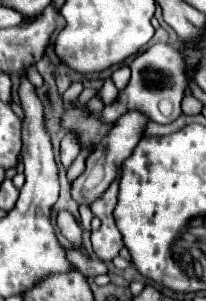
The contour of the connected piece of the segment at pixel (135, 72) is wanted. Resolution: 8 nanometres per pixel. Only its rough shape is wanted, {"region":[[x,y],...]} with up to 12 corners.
{"region":[[153,44],[131,66],[121,90],[127,102],[101,116],[129,110],[157,124],[183,114],[187,62],[169,44]]}

